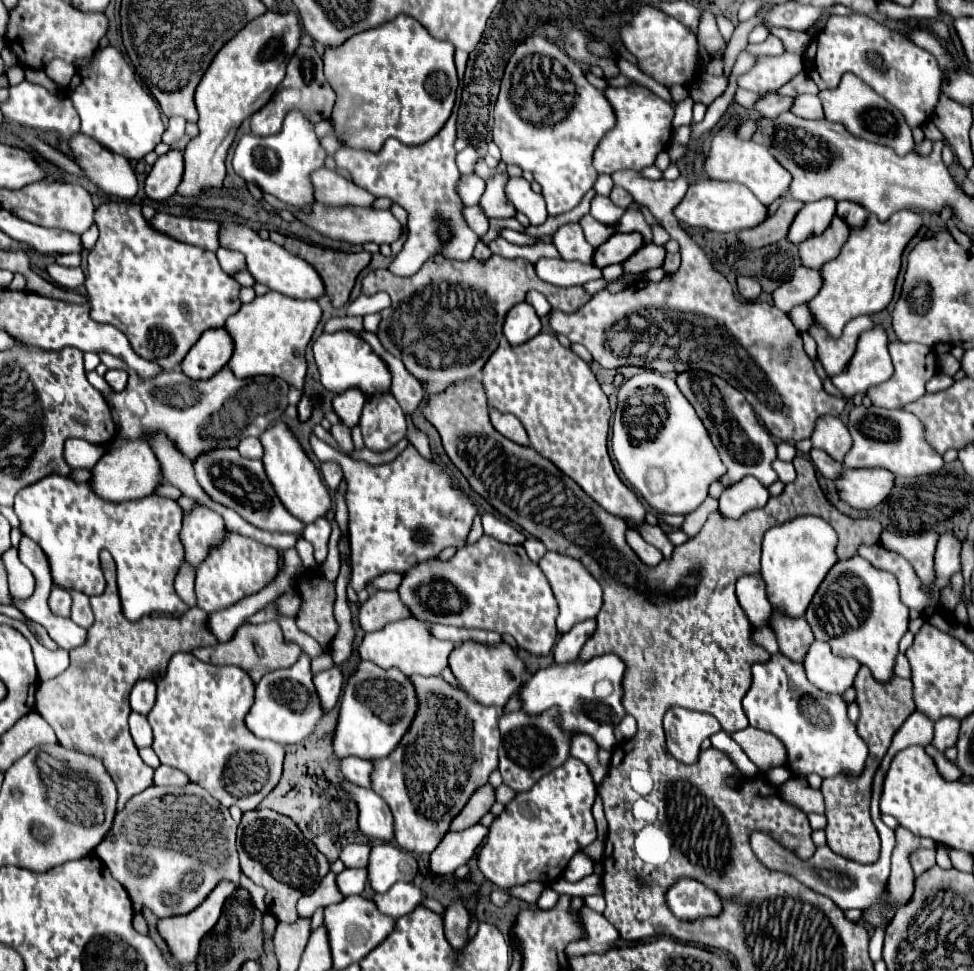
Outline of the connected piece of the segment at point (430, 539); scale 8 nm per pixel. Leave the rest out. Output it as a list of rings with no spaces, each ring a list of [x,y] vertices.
[[[408,444],[392,462],[372,466],[362,460],[353,460],[345,455],[338,458],[346,480],[346,506],[350,522],[350,550],[352,550],[352,578],[350,584],[354,590],[366,588],[366,582],[384,574],[384,572],[406,572],[408,568],[436,558],[446,546],[462,548],[470,532],[472,520],[476,516],[476,506],[464,498],[458,490],[452,488],[450,476],[436,464],[424,460],[418,450]]]

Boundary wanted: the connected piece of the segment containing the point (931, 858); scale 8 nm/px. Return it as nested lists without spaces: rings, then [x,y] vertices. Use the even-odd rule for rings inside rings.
[[[920,848],[911,854],[911,860],[915,863],[923,863],[923,868],[936,865],[936,850]]]

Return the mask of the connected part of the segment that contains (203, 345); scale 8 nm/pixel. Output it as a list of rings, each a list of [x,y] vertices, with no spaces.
[[[224,328],[206,330],[182,360],[182,372],[192,380],[206,380],[220,372],[232,356],[232,340]]]

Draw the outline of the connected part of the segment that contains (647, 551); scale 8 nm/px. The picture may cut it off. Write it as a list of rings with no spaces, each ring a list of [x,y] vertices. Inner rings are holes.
[[[628,530],[626,532],[626,542],[630,544],[630,548],[640,556],[642,562],[650,564],[650,566],[656,566],[660,560],[662,560],[662,554],[648,542],[644,542],[644,538],[640,538],[634,530]]]

